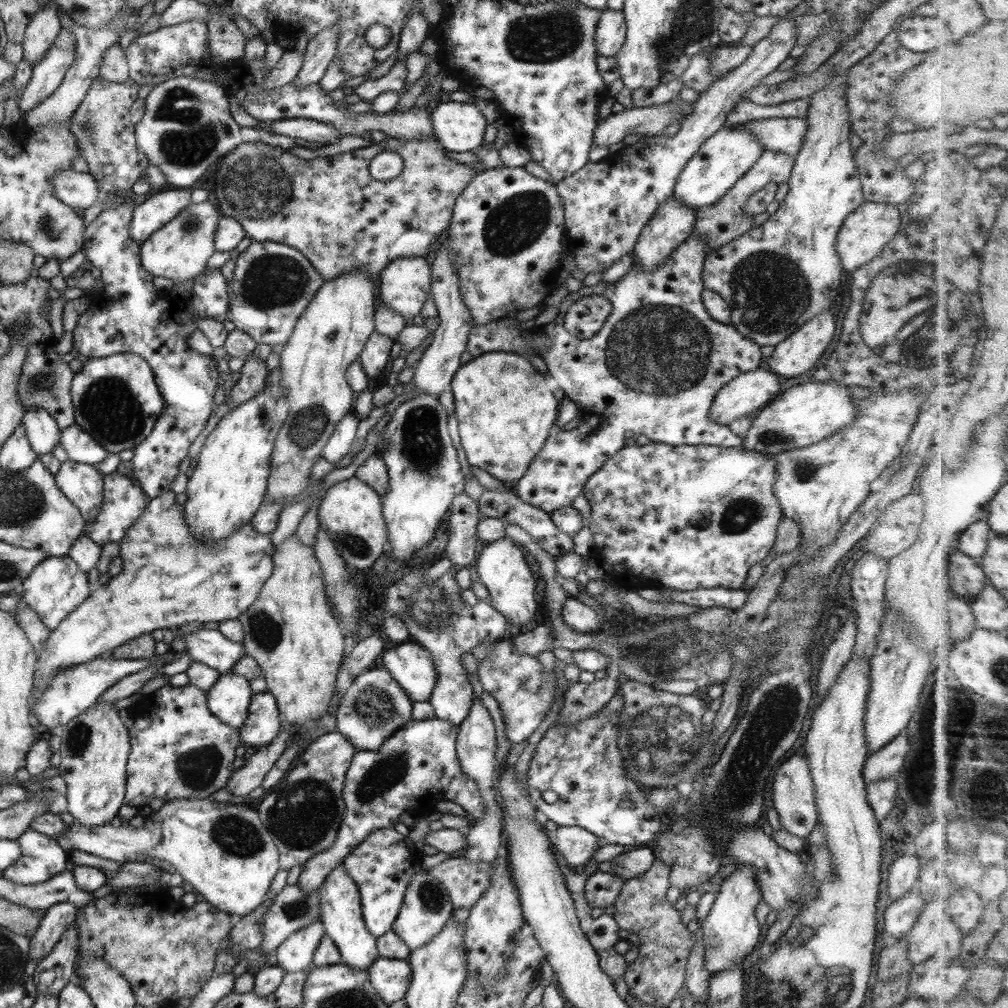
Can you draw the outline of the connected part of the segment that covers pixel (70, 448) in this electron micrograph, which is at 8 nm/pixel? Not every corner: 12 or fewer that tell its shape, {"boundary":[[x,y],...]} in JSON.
{"boundary":[[75,423],[60,431],[68,461],[96,466],[108,453]]}

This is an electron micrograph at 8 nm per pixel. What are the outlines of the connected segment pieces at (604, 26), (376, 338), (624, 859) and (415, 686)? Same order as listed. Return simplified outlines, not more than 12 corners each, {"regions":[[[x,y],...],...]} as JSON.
{"regions":[[[601,11],[596,54],[613,58],[623,45],[624,15]],[[373,331],[358,361],[372,387],[387,368],[394,340]],[[634,846],[612,858],[610,871],[623,882],[643,874],[653,851]],[[417,642],[381,653],[381,666],[412,701],[428,701],[433,658]]]}

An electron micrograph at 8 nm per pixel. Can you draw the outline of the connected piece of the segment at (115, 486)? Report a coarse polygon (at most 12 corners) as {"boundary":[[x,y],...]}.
{"boundary":[[104,475],[103,501],[83,534],[119,543],[148,502],[127,476]]}

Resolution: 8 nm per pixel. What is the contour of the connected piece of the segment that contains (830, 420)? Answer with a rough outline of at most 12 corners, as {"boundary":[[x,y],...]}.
{"boundary":[[813,380],[759,410],[741,446],[779,454],[857,417],[841,384]]}

